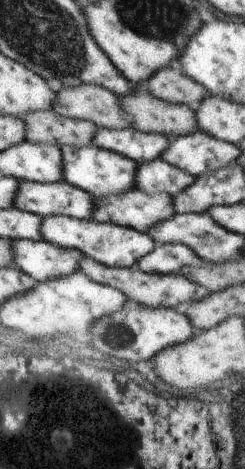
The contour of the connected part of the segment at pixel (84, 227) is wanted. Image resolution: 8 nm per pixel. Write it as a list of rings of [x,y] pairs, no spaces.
[[[57,215],[43,217],[43,219],[40,233],[42,233],[44,240],[59,245],[64,249],[81,251],[84,256],[95,259],[108,267],[128,269],[128,267],[136,265],[148,253],[152,253],[157,246],[155,240],[147,233],[139,232],[136,228],[124,227],[120,224]]]

